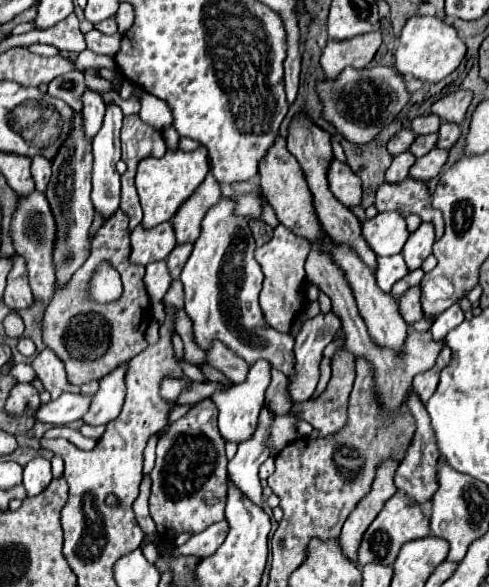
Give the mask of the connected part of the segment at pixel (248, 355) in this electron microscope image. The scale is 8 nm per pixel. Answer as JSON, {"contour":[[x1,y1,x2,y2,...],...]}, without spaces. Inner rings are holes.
{"contour":[[222,197,214,207,210,207,210,211,204,215,202,219,202,231,200,237,194,241,194,249,192,255,188,259,188,263,182,269,180,281,184,283,184,309,190,315,190,319,194,321,194,335,196,335,196,343,206,349,210,345,212,339,222,341,226,347,230,347,236,355,240,355,242,359,246,359,246,363,256,363,258,359,268,359,272,363,274,369,282,371,284,375,294,375,294,337,290,333,280,333,274,331,262,315,262,309,258,305,258,293,262,289,262,271,258,261,254,259,254,237,248,225,248,219,238,219,234,215,234,201]]}

